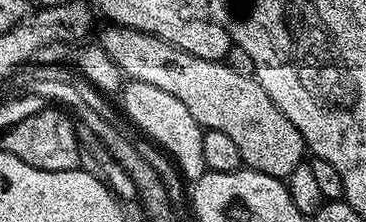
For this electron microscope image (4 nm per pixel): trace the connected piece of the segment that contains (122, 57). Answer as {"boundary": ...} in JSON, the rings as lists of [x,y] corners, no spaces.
{"boundary":[[[121,26],[105,27],[97,29],[96,43],[122,70],[123,77],[127,81],[148,82],[148,86],[156,86],[172,94],[172,98],[180,98],[180,102],[188,106],[188,114],[192,114],[204,130],[221,130],[234,139],[247,169],[285,178],[304,162],[302,155],[307,155],[308,149],[300,130],[284,118],[276,102],[268,98],[264,86],[253,76],[236,74],[236,70],[220,60],[196,58],[147,32]]]}

